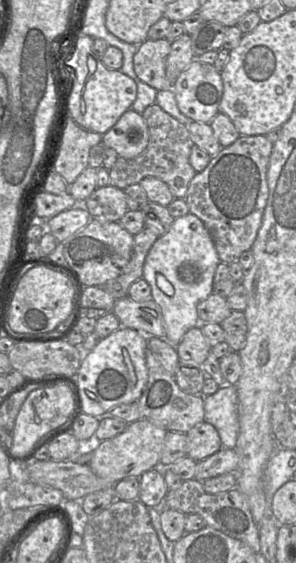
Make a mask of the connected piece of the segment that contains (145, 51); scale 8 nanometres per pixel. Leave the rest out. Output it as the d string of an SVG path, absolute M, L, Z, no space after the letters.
M166 38L146 39L138 45L133 58L138 78L158 91L171 89L172 83L167 79L165 69L171 44Z

